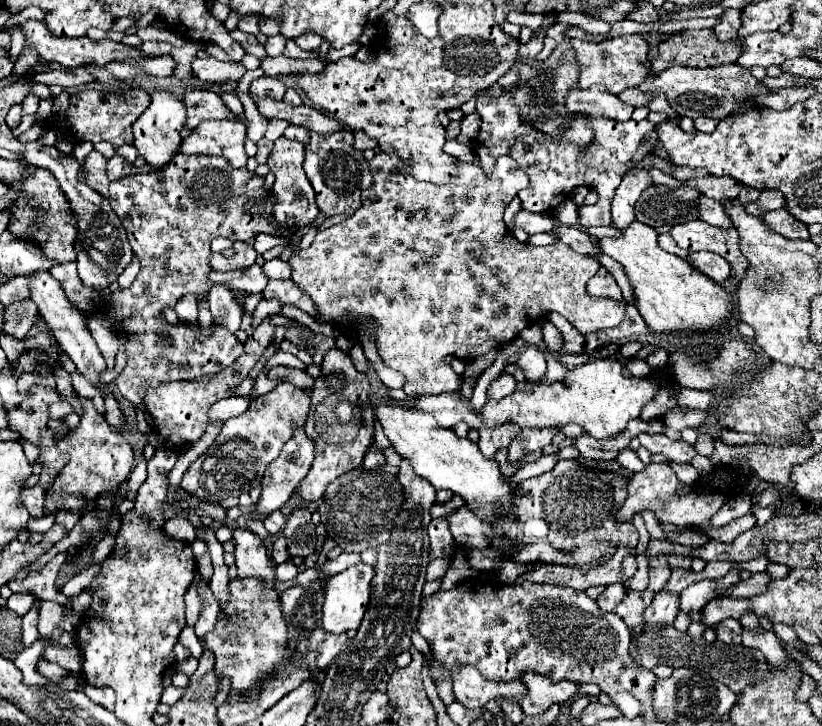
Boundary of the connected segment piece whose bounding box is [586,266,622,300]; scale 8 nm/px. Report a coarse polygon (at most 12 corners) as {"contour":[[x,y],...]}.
{"contour":[[602,266],[588,282],[588,294],[622,300],[620,286]]}

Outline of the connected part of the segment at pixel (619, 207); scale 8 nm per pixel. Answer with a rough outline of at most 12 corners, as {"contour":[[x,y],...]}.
{"contour":[[640,162],[622,176],[612,198],[612,226],[634,220],[642,190],[654,186]]}

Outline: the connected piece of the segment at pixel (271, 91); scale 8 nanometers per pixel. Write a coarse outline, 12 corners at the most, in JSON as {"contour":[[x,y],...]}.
{"contour":[[256,78],[250,92],[282,98],[286,82],[278,78]]}

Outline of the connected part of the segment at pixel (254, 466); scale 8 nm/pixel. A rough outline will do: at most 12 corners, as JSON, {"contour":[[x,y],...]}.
{"contour":[[288,382],[224,422],[180,488],[212,504],[250,492],[306,422]]}

